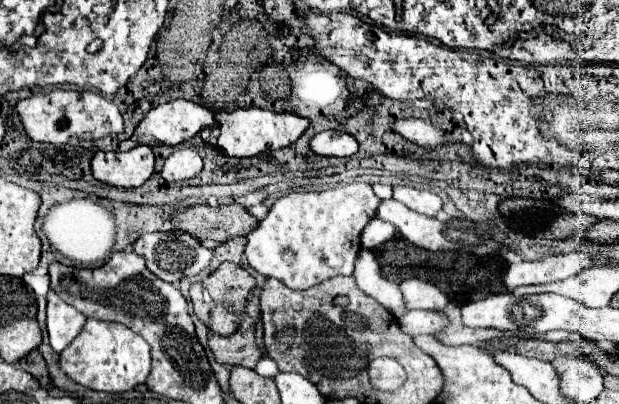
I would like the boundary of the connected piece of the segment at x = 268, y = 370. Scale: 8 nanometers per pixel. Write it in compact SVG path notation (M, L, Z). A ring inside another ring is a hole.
M264 356L262 358L262 362L258 364L258 368L254 368L258 374L262 374L262 376L270 376L270 378L274 378L276 374L280 374L280 368L278 368L278 364L270 358L270 356Z

